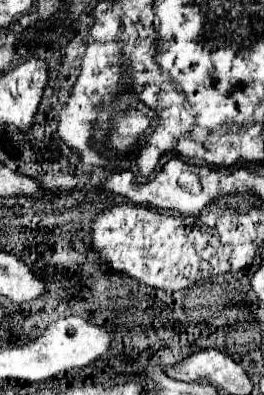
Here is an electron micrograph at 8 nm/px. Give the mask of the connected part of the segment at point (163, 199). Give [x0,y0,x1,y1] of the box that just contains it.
[100,156,216,216]

